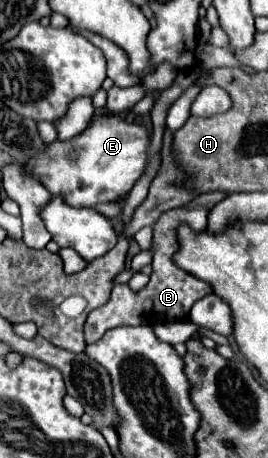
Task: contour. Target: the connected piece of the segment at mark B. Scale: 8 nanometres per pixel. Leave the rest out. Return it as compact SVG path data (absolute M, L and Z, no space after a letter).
M215 191L201 194L191 201L187 207L179 207L173 209L171 213L163 213L163 217L159 217L159 221L153 227L153 273L151 273L151 281L141 289L141 291L131 291L129 285L115 285L111 299L103 305L97 307L95 311L89 313L83 333L85 333L85 341L87 345L99 341L99 337L103 337L105 331L119 327L119 325L145 325L145 323L157 323L157 321L187 321L189 317L189 309L195 301L199 301L201 297L213 293L211 285L197 279L195 275L179 269L173 261L173 255L179 249L179 239L177 239L177 229L183 223L197 223L197 233L201 233L207 225L207 213L209 207L213 207L215 203L219 203L228 196L223 191Z

